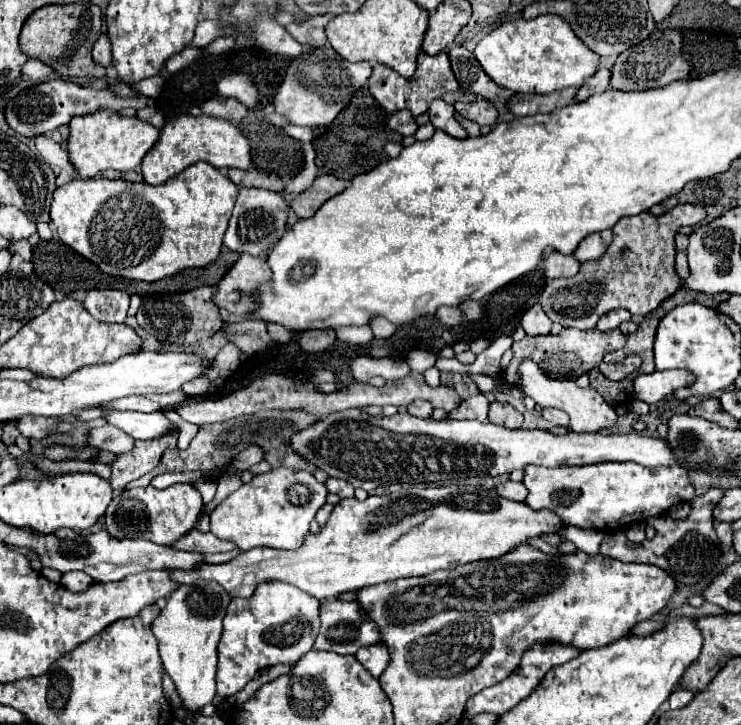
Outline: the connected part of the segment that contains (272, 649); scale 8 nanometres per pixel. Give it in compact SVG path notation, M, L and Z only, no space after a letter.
M266 581L258 585L254 597L234 599L228 605L222 639L218 643L218 669L216 669L216 689L222 699L236 695L248 681L252 681L260 671L278 665L278 663L298 663L304 653L314 647L314 637L320 629L320 601L308 593L296 589L294 585L282 581Z

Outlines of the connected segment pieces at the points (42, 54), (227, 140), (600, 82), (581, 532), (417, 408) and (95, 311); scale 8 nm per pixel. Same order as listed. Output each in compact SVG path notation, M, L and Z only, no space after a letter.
M68 3L68 5L46 5L34 11L20 33L20 49L34 59L50 65L56 73L66 77L86 77L86 79L104 79L106 69L92 61L92 47L100 37L102 13L100 7L86 3Z
M180 115L180 117L170 119L164 125L154 149L146 153L142 161L142 175L146 183L162 185L164 181L178 175L180 171L184 171L188 165L196 161L206 161L218 169L228 169L228 167L250 169L252 165L250 141L236 125L232 125L226 119L216 119L208 115L198 115L198 117Z
M600 69L598 73L594 73L588 83L584 83L576 95L576 101L586 101L590 95L594 93L602 93L610 87L610 69Z
M566 525L566 533L562 533L564 539L568 541L574 541L574 545L588 553L588 555L598 555L600 551L600 541L602 541L602 533L600 531L588 531L588 529L578 529L578 527L572 527L572 525Z
M414 401L408 405L408 413L414 415L414 417L432 417L432 405L428 401Z
M94 289L86 293L84 307L94 315L94 319L104 323L124 323L126 311L130 305L130 295L126 291L116 289Z

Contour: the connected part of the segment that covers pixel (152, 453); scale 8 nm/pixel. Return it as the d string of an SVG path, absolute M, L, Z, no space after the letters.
M174 427L172 433L166 433L158 439L150 439L150 441L136 441L134 449L130 453L120 453L116 455L112 467L112 477L110 477L110 485L112 489L124 489L126 483L150 473L160 457L164 455L166 449L174 449L176 441L178 441L180 429Z

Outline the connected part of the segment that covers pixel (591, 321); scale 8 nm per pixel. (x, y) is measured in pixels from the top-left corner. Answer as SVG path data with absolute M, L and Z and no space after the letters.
M690 203L676 205L658 217L648 211L622 217L612 229L614 241L600 259L582 263L576 277L554 279L546 285L540 295L542 309L562 327L584 331L594 329L598 319L614 309L628 309L632 315L648 315L682 285L682 279L674 271L674 235L680 227L700 225L704 217L706 211Z

